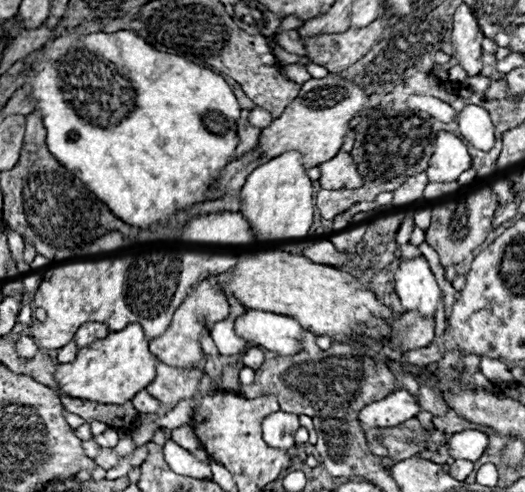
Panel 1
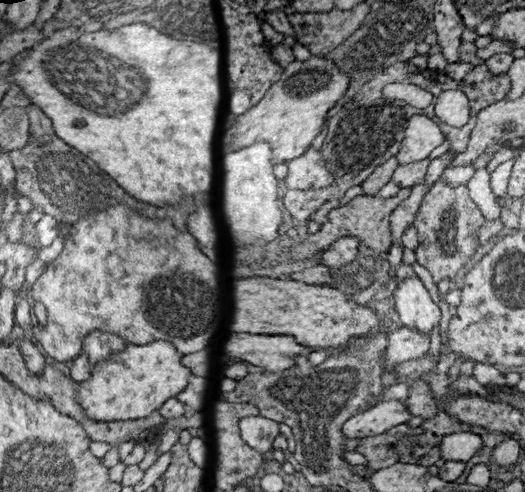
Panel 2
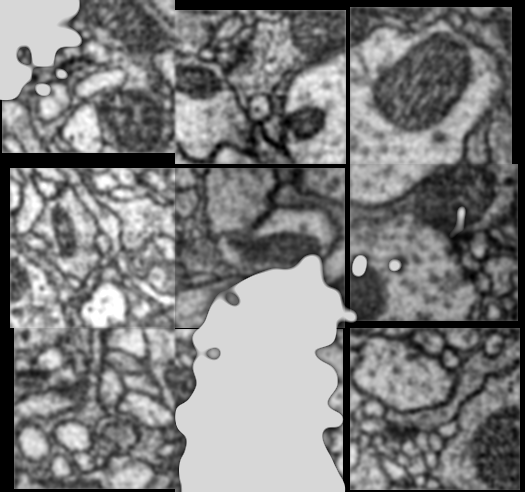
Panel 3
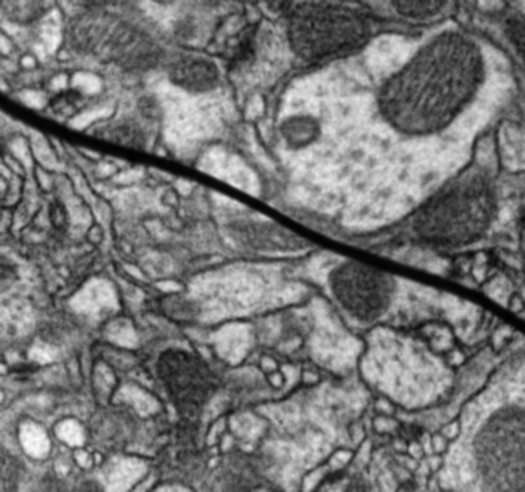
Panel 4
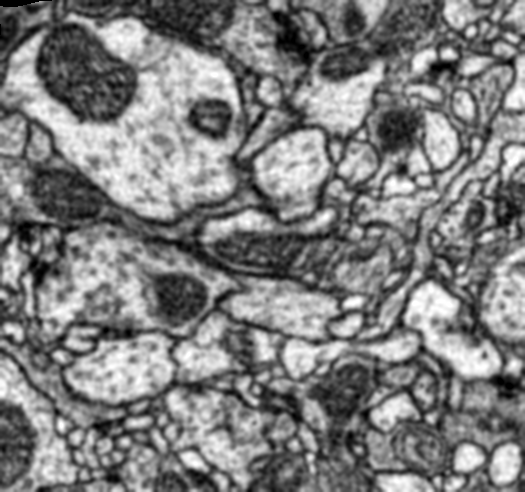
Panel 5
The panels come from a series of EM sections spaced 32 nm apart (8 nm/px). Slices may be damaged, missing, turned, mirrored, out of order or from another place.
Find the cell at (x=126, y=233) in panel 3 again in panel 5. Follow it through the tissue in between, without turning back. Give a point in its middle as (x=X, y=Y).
(x=403, y=213)

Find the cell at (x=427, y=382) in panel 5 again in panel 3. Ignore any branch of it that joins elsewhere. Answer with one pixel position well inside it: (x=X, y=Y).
(x=110, y=387)

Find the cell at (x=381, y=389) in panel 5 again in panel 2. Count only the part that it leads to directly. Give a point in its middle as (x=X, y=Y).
(x=398, y=391)

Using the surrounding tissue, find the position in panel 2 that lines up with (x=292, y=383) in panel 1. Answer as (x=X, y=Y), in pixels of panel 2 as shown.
(x=276, y=394)

